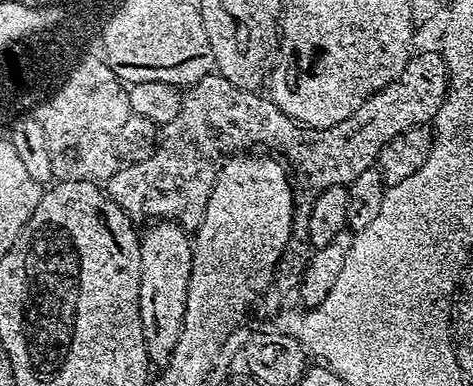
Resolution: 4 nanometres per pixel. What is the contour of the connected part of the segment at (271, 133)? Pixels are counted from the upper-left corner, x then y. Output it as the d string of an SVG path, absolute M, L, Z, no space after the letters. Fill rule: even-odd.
M437 49L420 51L410 57L403 73L399 73L395 81L391 81L367 101L363 101L363 105L359 105L359 109L355 109L351 117L339 121L339 125L330 127L307 127L304 123L296 123L264 94L248 87L231 85L231 81L227 81L227 77L219 73L204 75L198 83L188 84L187 90L182 94L179 111L175 113L175 117L171 117L171 121L167 121L160 128L155 153L147 157L147 161L118 166L117 171L107 181L109 196L134 221L172 221L180 223L186 231L193 233L201 226L207 201L213 192L213 182L217 179L217 172L226 157L234 153L245 153L250 149L268 149L283 157L293 185L293 235L281 257L279 274L275 279L277 291L275 287L264 292L259 303L263 314L273 315L280 309L289 287L298 286L309 264L309 258L313 256L315 248L309 243L309 218L319 193L327 193L327 189L332 187L348 187L351 181L355 181L355 177L359 177L359 173L363 173L363 169L376 164L383 145L387 145L391 137L399 137L399 133L407 129L428 124L443 105L449 89L449 70L445 64L445 57Z

